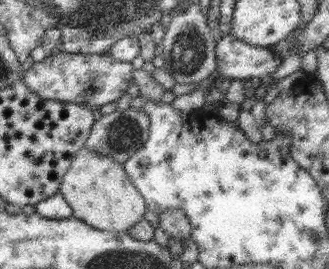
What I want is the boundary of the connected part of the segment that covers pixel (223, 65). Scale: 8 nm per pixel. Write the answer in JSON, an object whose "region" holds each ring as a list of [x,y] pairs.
{"region":[[[223,35],[215,42],[214,55],[216,58],[216,74],[225,79],[243,80],[260,78],[265,74],[272,74],[278,68],[282,58],[271,52],[270,47],[252,47],[242,41],[236,40],[231,35]]]}

